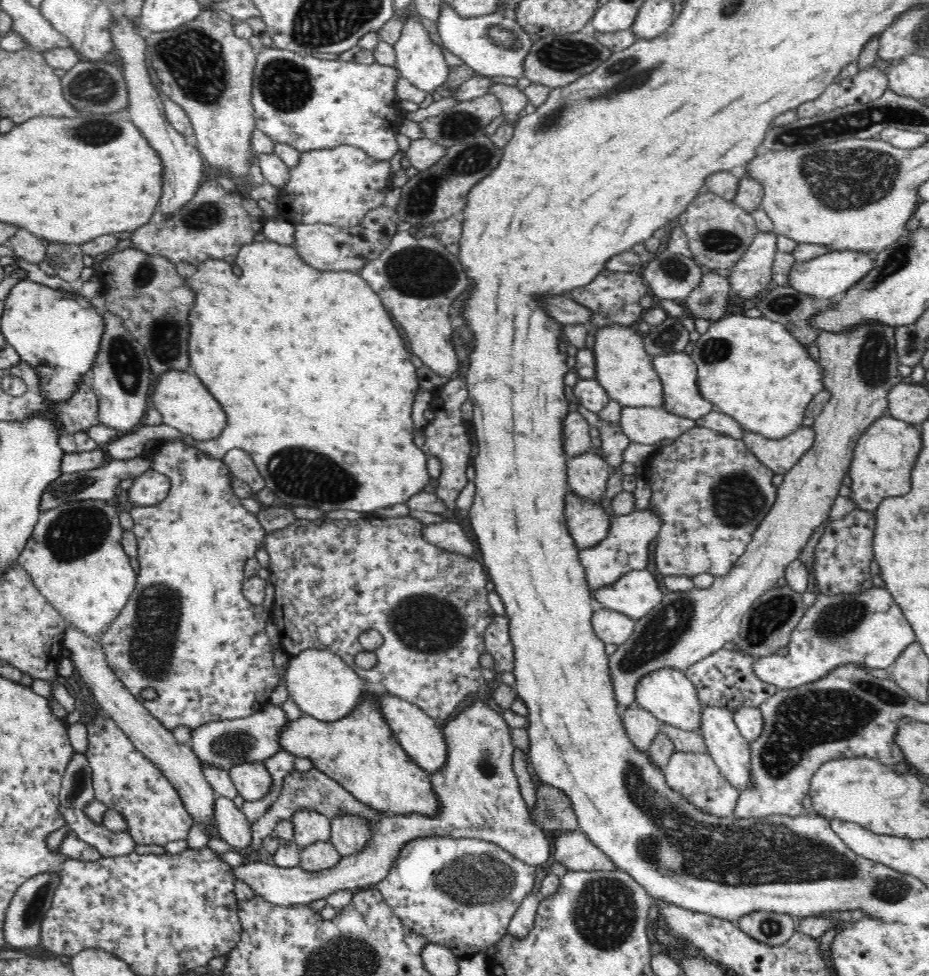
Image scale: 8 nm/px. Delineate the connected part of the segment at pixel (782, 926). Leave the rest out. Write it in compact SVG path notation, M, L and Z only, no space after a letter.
M776 911L751 912L736 921L743 933L760 944L785 944L797 930L796 918Z

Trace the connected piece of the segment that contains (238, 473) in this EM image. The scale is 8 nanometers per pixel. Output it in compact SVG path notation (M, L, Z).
M230 448L223 459L231 469L231 476L245 482L253 492L260 492L265 486L265 480L257 470L252 457L240 448Z

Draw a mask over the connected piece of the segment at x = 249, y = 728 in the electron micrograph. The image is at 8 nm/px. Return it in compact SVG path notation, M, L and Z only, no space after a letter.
M268 704L256 710L250 716L234 718L234 720L210 720L191 730L190 745L195 755L208 766L227 770L239 761L253 761L264 765L264 762L276 752L282 752L278 744L278 732L286 724L288 716L280 705Z

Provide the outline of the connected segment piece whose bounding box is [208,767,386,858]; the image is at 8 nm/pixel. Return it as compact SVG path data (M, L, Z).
M313 767L307 772L292 771L286 775L282 783L282 790L278 793L274 804L270 805L270 809L264 813L264 817L261 817L255 824L251 825L251 845L249 847L235 849L218 835L215 835L211 836L208 848L220 856L226 852L238 852L246 858L253 851L260 849L267 837L276 836L275 829L281 821L290 821L293 818L293 814L301 809L315 811L318 814L323 814L328 819L334 817L335 813L357 813L358 817L366 817L366 821L370 821L374 825L374 830L378 828L378 824L386 816L384 813L376 812L372 808L366 807L365 804L362 804L362 802L346 791L340 783Z

